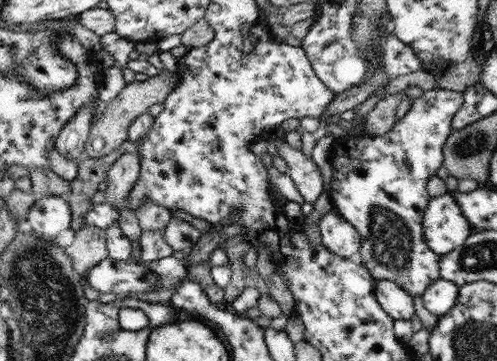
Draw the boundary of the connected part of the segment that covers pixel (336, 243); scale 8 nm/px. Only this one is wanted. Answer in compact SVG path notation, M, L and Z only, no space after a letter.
M332 208L320 219L321 241L330 252L342 258L357 259L362 239L358 231Z

